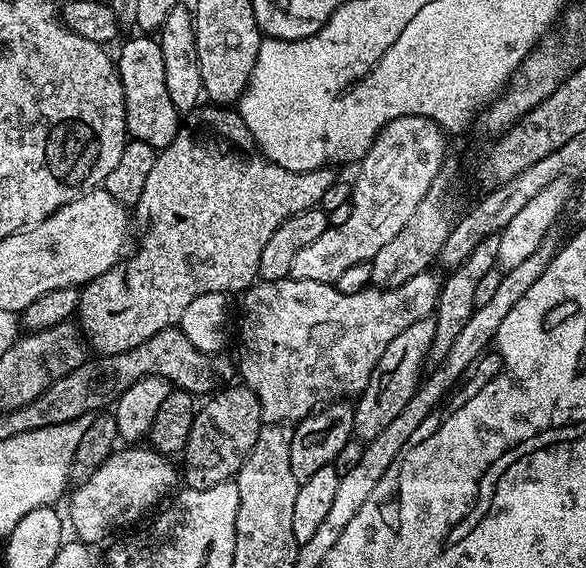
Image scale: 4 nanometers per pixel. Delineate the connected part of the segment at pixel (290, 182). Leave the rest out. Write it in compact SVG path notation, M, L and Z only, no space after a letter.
M198 107L184 118L183 124L178 128L175 139L160 150L155 159L155 167L151 167L151 175L147 175L147 184L143 187L143 195L139 195L139 203L135 207L135 229L141 232L141 242L137 245L137 250L118 261L115 267L111 267L103 275L99 275L95 280L80 290L81 298L77 304L76 320L79 328L87 342L88 348L97 355L119 355L123 351L131 351L131 347L139 347L139 343L147 343L151 335L159 335L159 331L172 329L181 325L184 312L187 307L199 295L207 292L221 292L228 295L240 294L258 280L259 259L263 255L263 247L267 247L267 239L277 228L283 224L291 215L295 215L304 209L316 209L321 204L323 195L327 192L327 187L335 180L335 173L332 168L326 167L315 171L287 171L287 167L279 167L271 159L267 159L265 154L257 148L247 123L243 123L240 112L233 107Z

